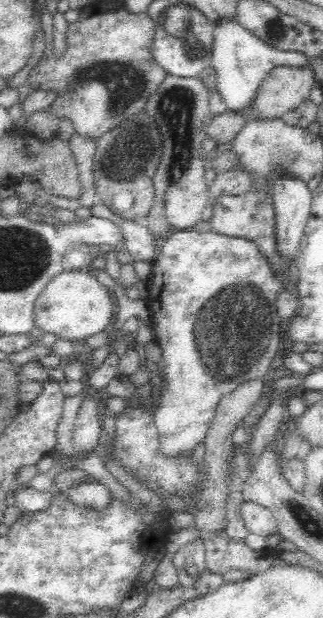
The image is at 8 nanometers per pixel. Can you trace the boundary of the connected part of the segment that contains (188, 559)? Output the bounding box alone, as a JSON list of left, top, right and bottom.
[172,538,206,587]

